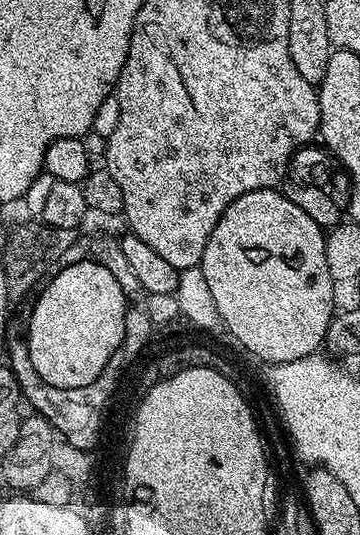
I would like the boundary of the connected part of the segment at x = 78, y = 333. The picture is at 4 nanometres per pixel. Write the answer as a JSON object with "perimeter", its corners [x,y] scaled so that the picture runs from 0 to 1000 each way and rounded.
{"perimeter":[[[217,490],[156,503],[106,550],[69,619],[81,673],[92,673],[103,703],[158,725],[258,718],[306,669],[333,660],[358,578],[356,544],[325,531],[303,501],[267,490]]]}

